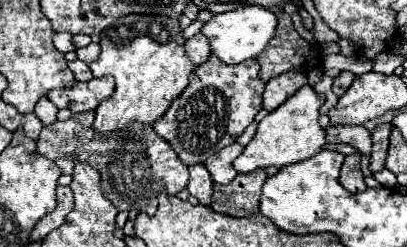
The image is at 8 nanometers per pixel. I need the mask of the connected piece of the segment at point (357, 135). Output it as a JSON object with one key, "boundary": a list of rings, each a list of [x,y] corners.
{"boundary":[[[336,125],[326,129],[328,143],[348,143],[358,149],[360,155],[370,155],[372,141],[370,131],[362,125]]]}

